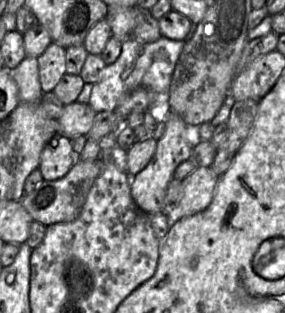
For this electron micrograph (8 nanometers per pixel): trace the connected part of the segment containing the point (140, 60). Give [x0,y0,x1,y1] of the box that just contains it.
[89,22,197,113]

